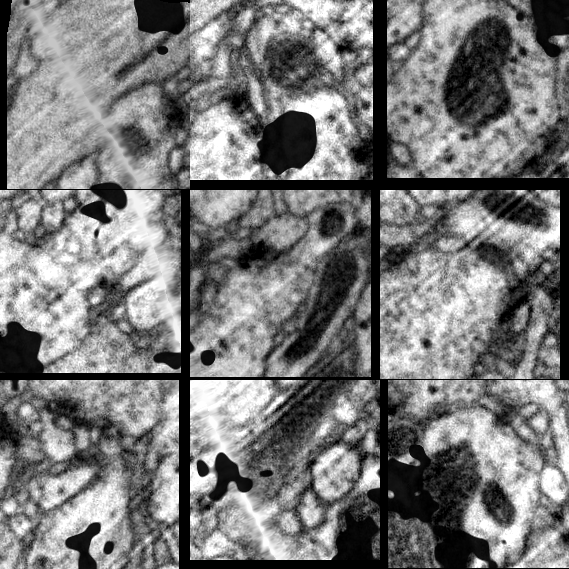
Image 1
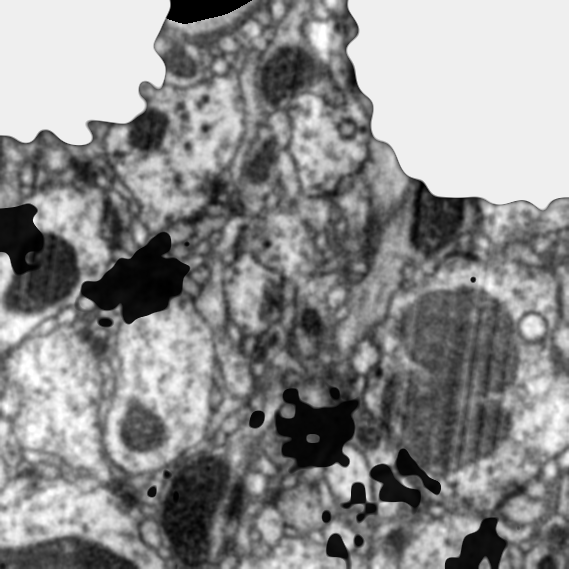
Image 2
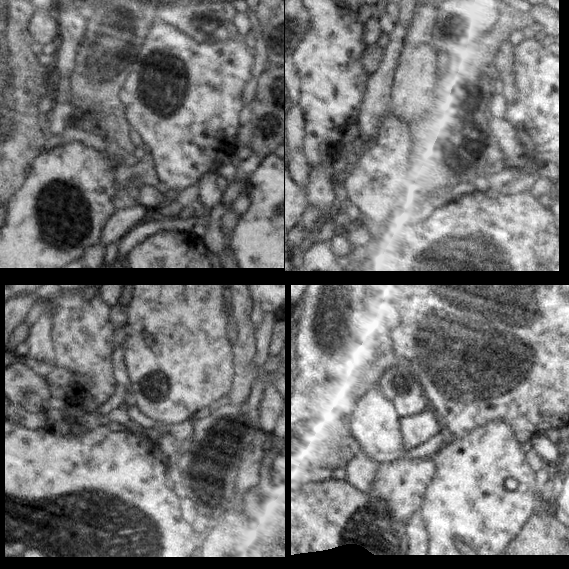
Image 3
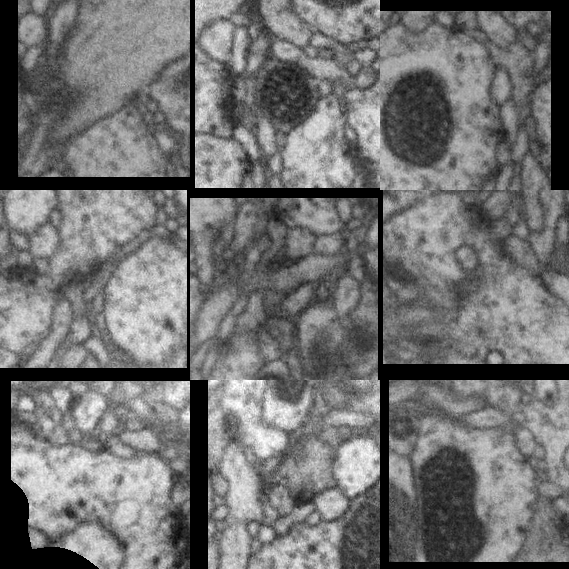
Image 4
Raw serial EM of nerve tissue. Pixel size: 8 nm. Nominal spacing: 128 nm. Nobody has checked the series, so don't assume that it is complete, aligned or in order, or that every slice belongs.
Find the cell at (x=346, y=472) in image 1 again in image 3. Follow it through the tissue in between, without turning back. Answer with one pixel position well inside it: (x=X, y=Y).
(x=375, y=427)

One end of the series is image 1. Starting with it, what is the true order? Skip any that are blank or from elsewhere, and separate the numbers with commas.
1, 4, 3, 2

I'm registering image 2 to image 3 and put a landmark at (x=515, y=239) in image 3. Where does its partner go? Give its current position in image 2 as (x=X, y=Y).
(x=498, y=299)

